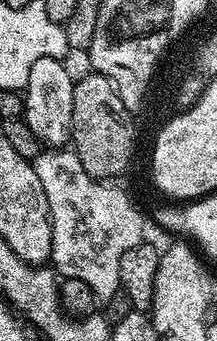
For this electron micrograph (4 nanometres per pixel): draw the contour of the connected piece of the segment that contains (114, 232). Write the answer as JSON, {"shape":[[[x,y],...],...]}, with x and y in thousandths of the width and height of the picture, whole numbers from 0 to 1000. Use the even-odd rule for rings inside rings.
{"shape":[[[212,437],[152,463],[235,619],[230,765],[281,815],[373,818],[429,853],[447,891],[498,894],[553,845],[544,771],[562,748],[664,704],[664,642],[544,548],[424,522],[332,437]]]}

